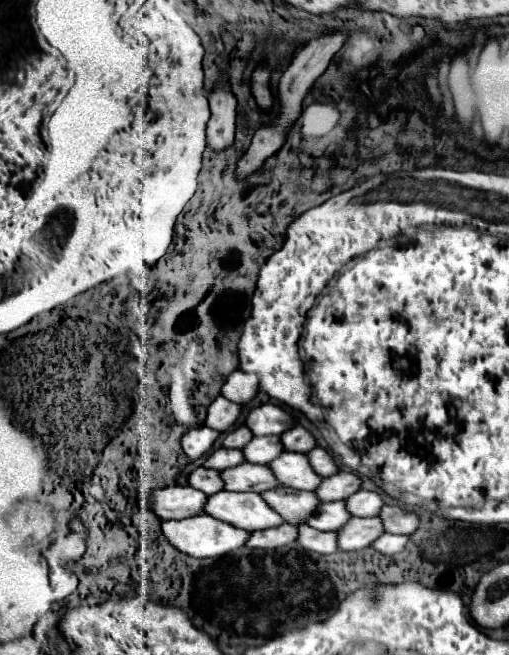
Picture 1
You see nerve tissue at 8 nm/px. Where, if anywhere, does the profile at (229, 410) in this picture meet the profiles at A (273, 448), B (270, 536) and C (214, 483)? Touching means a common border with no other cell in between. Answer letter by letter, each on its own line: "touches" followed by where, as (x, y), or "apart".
A: apart
B: apart
C: apart

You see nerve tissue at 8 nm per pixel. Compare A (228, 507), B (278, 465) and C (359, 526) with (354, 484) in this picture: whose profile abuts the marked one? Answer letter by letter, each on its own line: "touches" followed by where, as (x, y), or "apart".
A: apart
B: touches (320, 484)
C: apart

